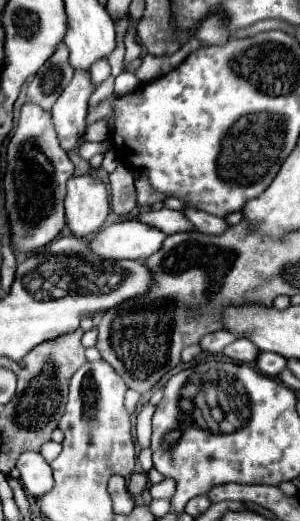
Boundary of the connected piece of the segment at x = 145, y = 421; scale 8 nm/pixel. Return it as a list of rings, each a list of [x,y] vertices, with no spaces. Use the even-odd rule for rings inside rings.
[[[150,402],[142,404],[138,418],[136,418],[136,440],[142,448],[150,446],[150,432],[152,432],[152,414],[154,414],[154,406]]]

